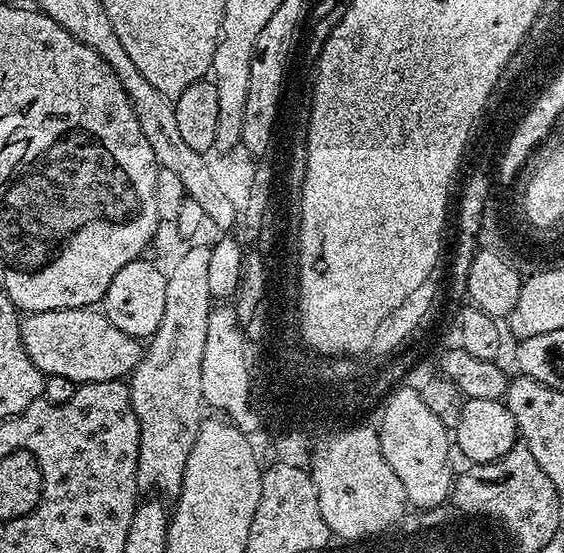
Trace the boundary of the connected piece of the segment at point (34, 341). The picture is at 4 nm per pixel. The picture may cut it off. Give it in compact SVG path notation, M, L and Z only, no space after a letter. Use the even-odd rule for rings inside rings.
M95 306L32 312L22 317L19 329L25 354L29 354L33 366L37 366L44 377L69 378L76 386L130 377L145 351L140 341L125 334L125 330L117 330Z

